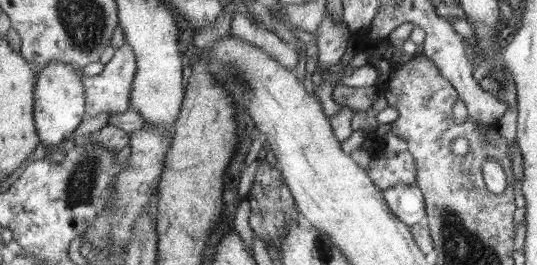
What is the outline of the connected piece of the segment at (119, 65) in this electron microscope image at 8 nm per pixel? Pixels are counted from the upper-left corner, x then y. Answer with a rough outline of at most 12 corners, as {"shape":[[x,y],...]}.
{"shape":[[124,43],[97,76],[82,79],[86,112],[127,111],[137,55]]}

